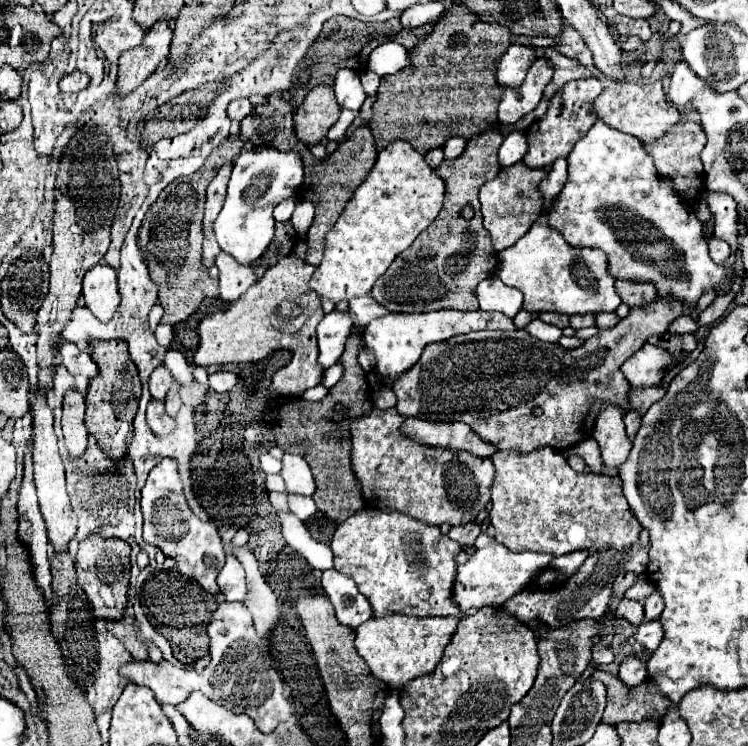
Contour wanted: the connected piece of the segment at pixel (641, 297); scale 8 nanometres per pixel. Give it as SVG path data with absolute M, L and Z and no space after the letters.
M616 280L616 292L628 308L640 308L640 304L648 304L648 302L652 304L652 300L656 298L654 286L642 282Z

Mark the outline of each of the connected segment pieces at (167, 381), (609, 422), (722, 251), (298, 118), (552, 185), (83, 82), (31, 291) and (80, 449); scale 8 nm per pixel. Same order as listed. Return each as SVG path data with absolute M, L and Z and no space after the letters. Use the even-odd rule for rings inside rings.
M158 366L158 368L152 372L152 376L150 376L150 394L152 394L152 400L164 402L170 386L172 386L172 376L170 376L170 372L168 372L164 366Z
M608 406L602 410L602 414L596 418L592 436L600 444L602 462L608 468L620 468L626 462L632 442L626 436L624 420L622 420L618 408Z
M710 238L708 244L710 244L710 258L712 258L716 264L724 266L726 260L730 258L730 254L732 254L732 252L730 252L730 246L728 246L724 240L720 240L720 238Z
M316 86L294 112L296 138L306 146L318 144L328 134L330 126L338 120L338 114L340 106L336 104L334 90Z
M566 158L556 160L550 176L540 184L540 192L544 194L544 208L548 206L548 202L552 202L552 198L559 194L568 178L568 162Z
M76 70L76 72L72 72L72 74L68 74L68 76L64 76L64 78L60 80L60 90L62 90L62 92L80 92L80 90L84 90L88 84L90 84L90 78L88 78L84 72Z
M30 252L22 258L18 258L6 278L2 280L2 312L4 316L20 328L20 332L28 334L34 330L36 324L36 312L44 300L44 294L48 292L48 264L44 264L42 256L36 252Z
M68 392L64 398L62 430L70 456L80 458L86 452L88 442L88 430L84 426L84 396L80 392Z

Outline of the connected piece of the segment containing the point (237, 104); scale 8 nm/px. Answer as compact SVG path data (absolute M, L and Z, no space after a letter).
M248 98L234 100L234 102L230 102L230 106L228 106L228 116L230 116L230 120L234 120L234 122L242 122L246 116L252 114L252 108L254 108L254 106L250 104Z

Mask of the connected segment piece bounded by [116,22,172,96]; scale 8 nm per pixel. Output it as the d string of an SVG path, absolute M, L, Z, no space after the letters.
M158 22L152 30L146 32L140 46L120 56L120 68L116 80L118 96L134 92L160 68L162 60L168 56L170 40L172 40L172 24Z

